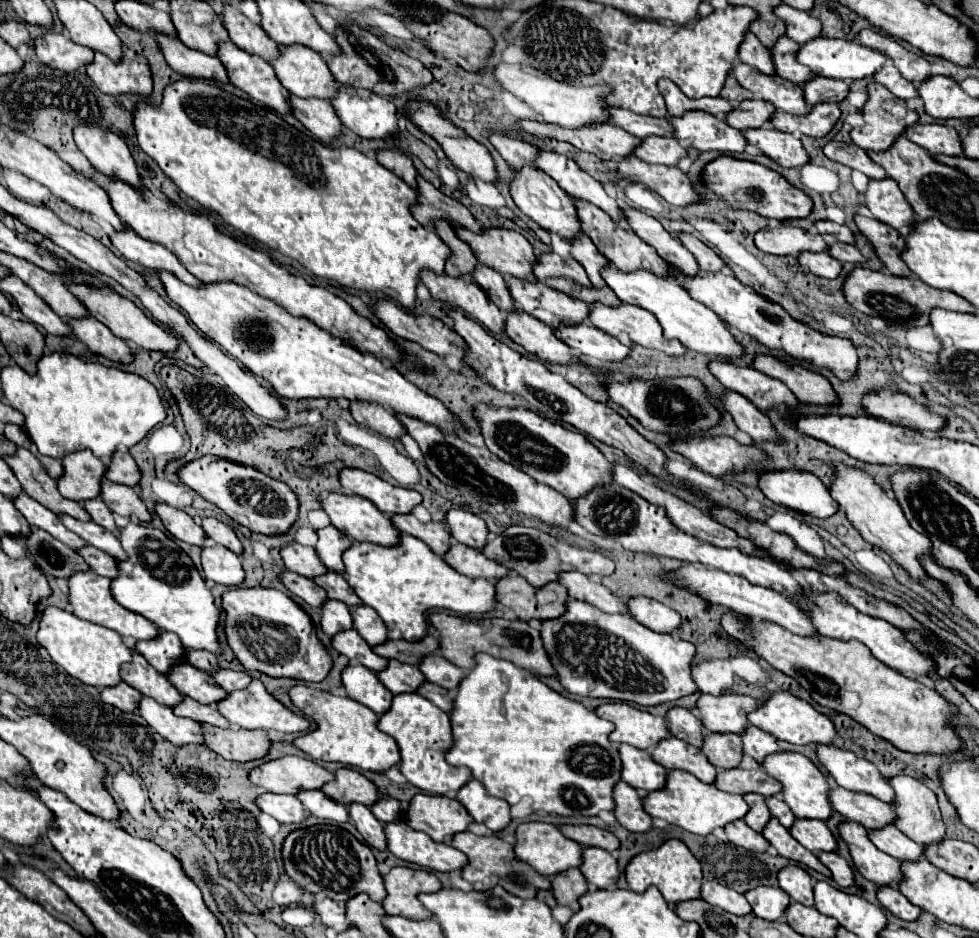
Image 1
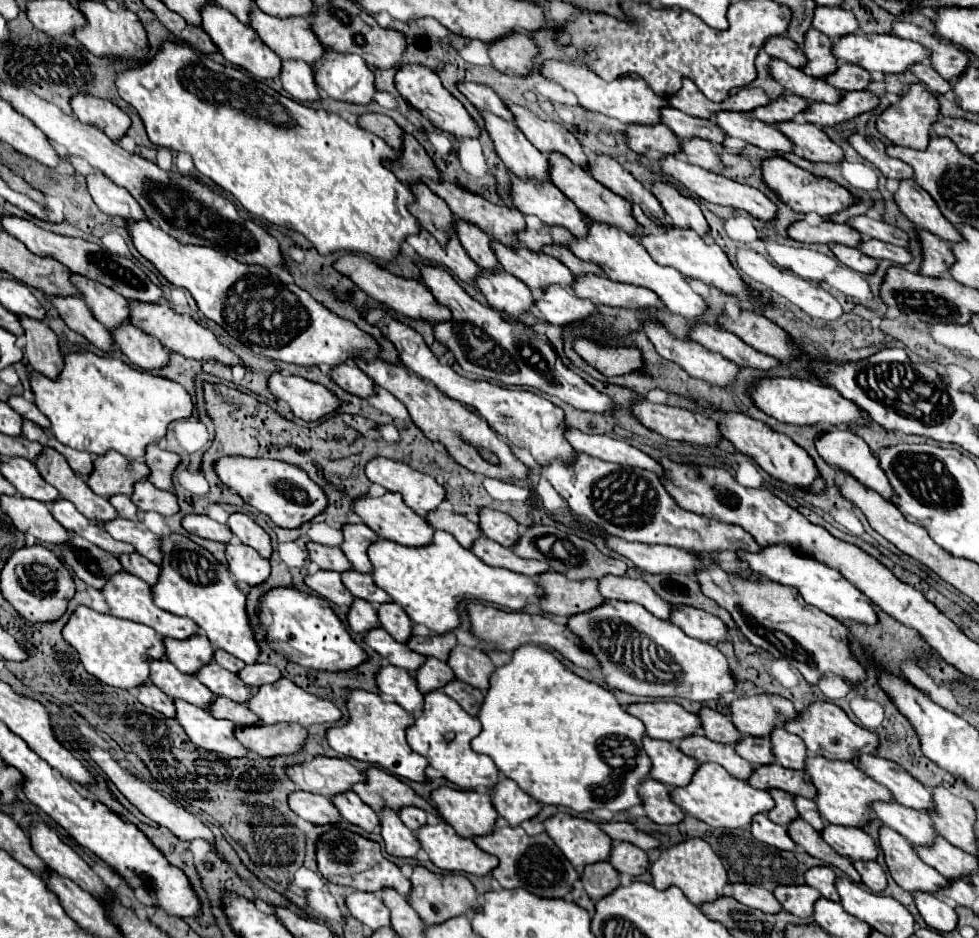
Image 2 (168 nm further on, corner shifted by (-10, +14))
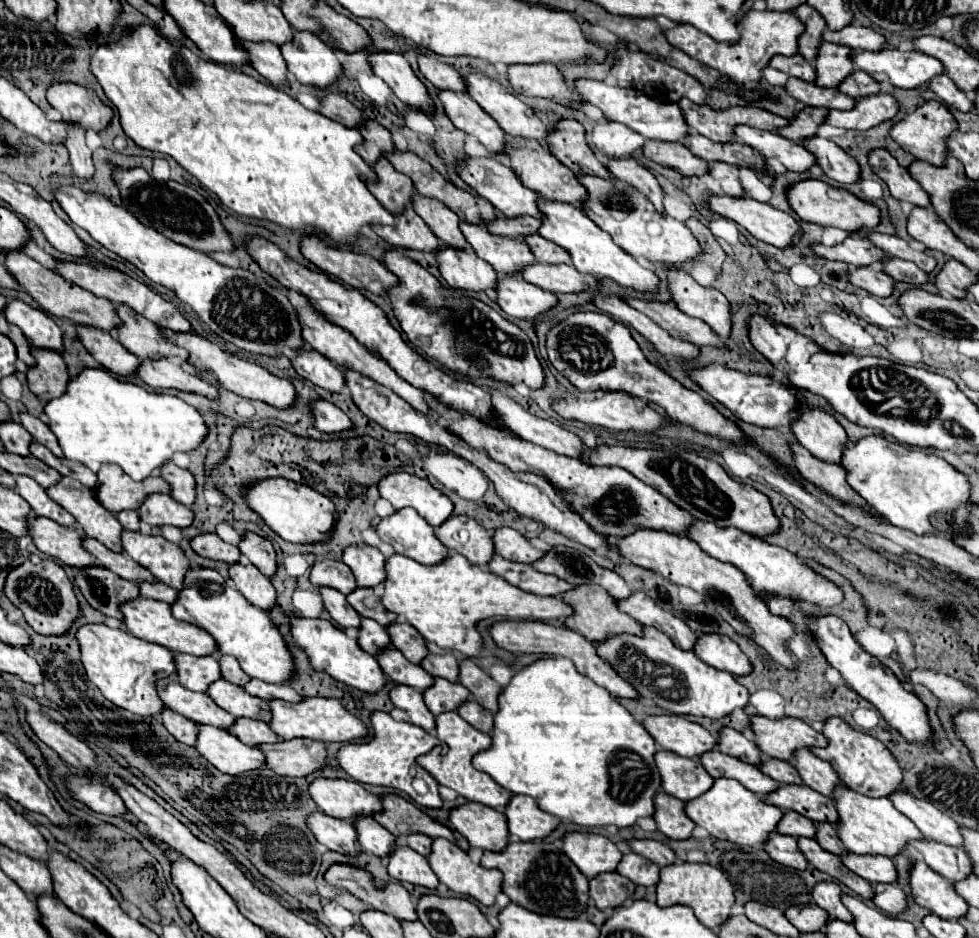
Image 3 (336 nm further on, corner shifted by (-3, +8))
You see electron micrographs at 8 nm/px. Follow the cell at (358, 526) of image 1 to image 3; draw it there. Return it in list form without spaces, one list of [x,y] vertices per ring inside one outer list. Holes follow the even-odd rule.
[[[402,508],[384,518],[376,526],[376,532],[384,542],[392,544],[398,554],[424,566],[440,564],[448,556],[448,548],[436,538],[434,528],[422,516],[418,516],[414,508]]]

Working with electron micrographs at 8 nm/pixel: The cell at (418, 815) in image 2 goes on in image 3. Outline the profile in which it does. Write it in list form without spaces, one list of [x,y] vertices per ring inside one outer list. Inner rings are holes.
[[[410,834],[406,840],[404,840],[414,852],[422,854],[422,856],[428,856],[430,854],[430,848],[432,848],[432,840],[424,834]]]

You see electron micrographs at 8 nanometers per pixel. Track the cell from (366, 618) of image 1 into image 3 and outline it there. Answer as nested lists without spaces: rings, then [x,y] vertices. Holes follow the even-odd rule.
[[[396,622],[388,626],[388,634],[392,638],[392,646],[400,650],[410,662],[420,664],[428,656],[426,640],[418,636],[418,630],[412,628],[412,624],[406,622]]]

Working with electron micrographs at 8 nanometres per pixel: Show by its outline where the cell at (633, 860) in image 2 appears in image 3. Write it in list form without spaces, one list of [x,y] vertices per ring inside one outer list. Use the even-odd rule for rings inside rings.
[[[626,854],[618,864],[618,874],[640,886],[656,886],[660,880],[660,866],[638,854]]]

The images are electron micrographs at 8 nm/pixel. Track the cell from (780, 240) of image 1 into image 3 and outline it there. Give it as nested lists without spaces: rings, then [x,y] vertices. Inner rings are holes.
[[[848,236],[842,244],[838,246],[824,246],[824,244],[816,244],[812,246],[814,252],[826,260],[840,260],[852,266],[872,266],[876,262],[884,262],[888,256],[880,250],[874,248],[874,244],[870,244],[870,240],[866,238],[856,238],[856,236]]]

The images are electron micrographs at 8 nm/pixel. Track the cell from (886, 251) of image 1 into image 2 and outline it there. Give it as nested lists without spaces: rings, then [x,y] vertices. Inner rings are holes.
[[[915,228],[919,242],[921,242],[921,274],[925,276],[943,276],[947,272],[947,268],[953,264],[953,252],[949,248],[949,244],[941,238],[937,238],[935,234]]]

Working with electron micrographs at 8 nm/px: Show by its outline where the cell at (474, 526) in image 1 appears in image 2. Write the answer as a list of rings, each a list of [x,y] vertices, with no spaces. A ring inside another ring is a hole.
[[[491,508],[479,510],[479,526],[487,538],[491,538],[507,548],[511,548],[519,538],[517,522],[509,514],[503,514],[503,512],[497,512]]]

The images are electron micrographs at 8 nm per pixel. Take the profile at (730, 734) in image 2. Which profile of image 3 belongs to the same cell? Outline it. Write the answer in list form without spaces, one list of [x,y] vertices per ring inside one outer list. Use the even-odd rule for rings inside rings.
[[[732,728],[722,730],[720,740],[718,740],[718,750],[728,756],[734,756],[738,760],[744,760],[748,764],[754,764],[754,766],[760,766],[762,758],[764,758],[762,750],[756,748],[756,744],[752,740],[748,740],[742,732],[736,732]]]

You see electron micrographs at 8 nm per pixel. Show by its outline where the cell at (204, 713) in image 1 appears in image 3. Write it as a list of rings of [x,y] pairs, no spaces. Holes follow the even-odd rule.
[[[238,718],[234,722],[234,726],[230,728],[230,732],[248,746],[260,746],[260,744],[274,744],[280,738],[270,730],[270,726],[266,722],[260,720],[252,720],[252,718]]]

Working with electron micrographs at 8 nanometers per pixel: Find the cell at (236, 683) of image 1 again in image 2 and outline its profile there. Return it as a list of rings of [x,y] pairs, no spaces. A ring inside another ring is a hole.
[[[255,662],[253,666],[245,666],[239,674],[237,674],[245,684],[249,684],[249,686],[263,686],[263,684],[271,684],[271,682],[275,682],[275,680],[279,680],[281,678],[281,674],[279,674],[279,670],[275,668],[275,666],[271,666],[271,664],[261,664],[261,662]]]

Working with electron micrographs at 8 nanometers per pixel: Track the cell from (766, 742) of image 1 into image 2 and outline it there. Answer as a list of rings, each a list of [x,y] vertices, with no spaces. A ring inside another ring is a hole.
[[[783,726],[773,728],[771,734],[771,746],[773,746],[773,756],[775,762],[785,766],[785,768],[795,768],[803,770],[803,760],[807,756],[807,748],[801,742],[801,738],[789,734]]]

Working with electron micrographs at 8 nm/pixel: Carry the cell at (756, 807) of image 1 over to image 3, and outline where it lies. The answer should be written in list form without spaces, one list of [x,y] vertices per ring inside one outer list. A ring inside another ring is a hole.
[[[786,810],[782,820],[778,822],[778,832],[794,836],[794,838],[800,838],[800,836],[814,838],[814,822],[806,820],[804,816],[798,816],[798,812]]]

